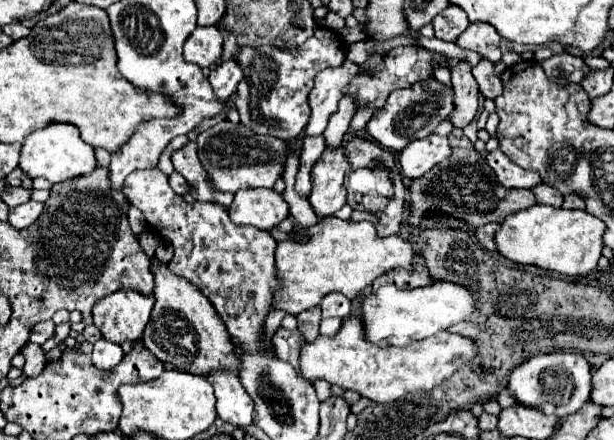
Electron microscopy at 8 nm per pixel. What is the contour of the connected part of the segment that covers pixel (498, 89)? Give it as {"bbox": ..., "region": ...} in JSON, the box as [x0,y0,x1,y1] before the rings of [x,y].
{"bbox":[473,59,503,99],"region":[[[483,59],[479,65],[475,65],[473,67],[473,75],[475,75],[477,83],[479,83],[481,95],[485,95],[489,99],[495,99],[495,97],[499,97],[499,93],[503,93],[503,83],[493,73],[493,63],[491,61]]]}

